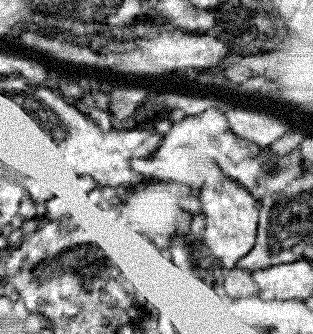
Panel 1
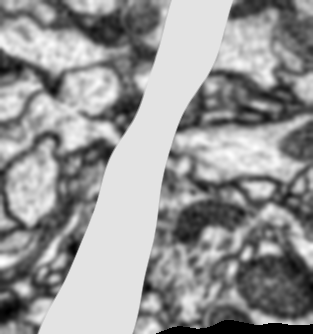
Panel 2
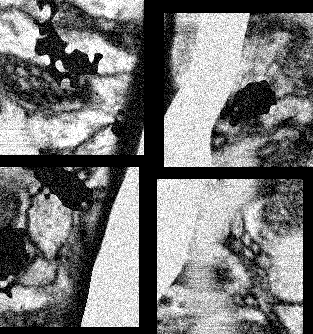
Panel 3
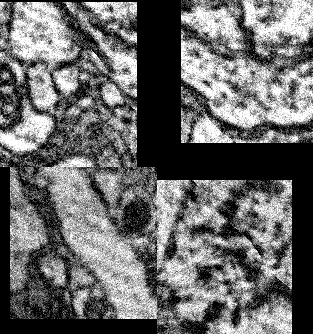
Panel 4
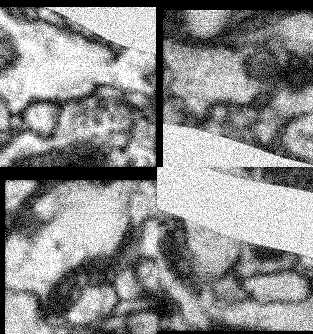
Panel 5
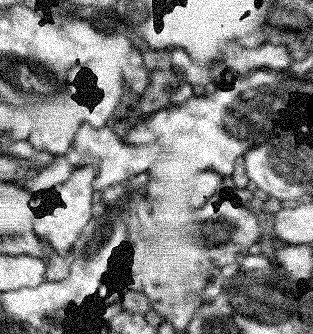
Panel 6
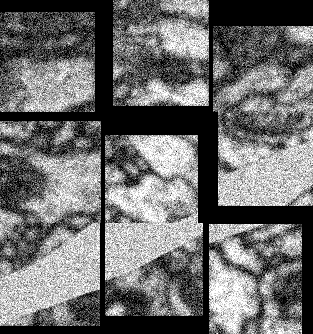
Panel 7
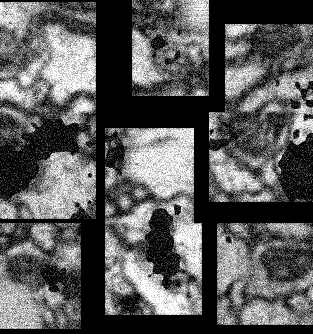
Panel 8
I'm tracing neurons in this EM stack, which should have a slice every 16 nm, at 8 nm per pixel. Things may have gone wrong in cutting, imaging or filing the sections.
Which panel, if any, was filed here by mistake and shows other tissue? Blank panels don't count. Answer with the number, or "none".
4

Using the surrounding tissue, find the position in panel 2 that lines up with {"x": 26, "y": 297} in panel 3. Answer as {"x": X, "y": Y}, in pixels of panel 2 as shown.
{"x": 0, "y": 260}

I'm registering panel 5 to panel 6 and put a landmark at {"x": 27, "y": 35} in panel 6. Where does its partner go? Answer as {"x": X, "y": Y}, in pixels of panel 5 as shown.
{"x": 64, "y": 245}

